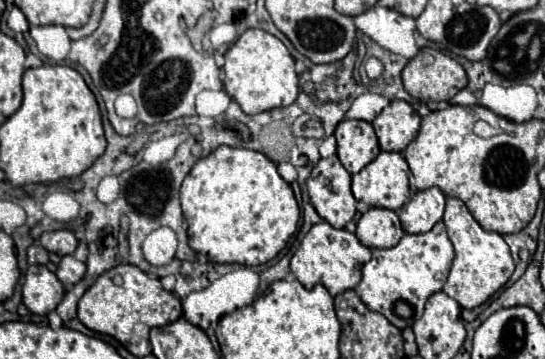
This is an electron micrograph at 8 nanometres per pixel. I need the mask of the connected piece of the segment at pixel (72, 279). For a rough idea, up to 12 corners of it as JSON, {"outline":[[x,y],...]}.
{"outline":[[64,256],[56,276],[62,284],[76,284],[86,264]]}

